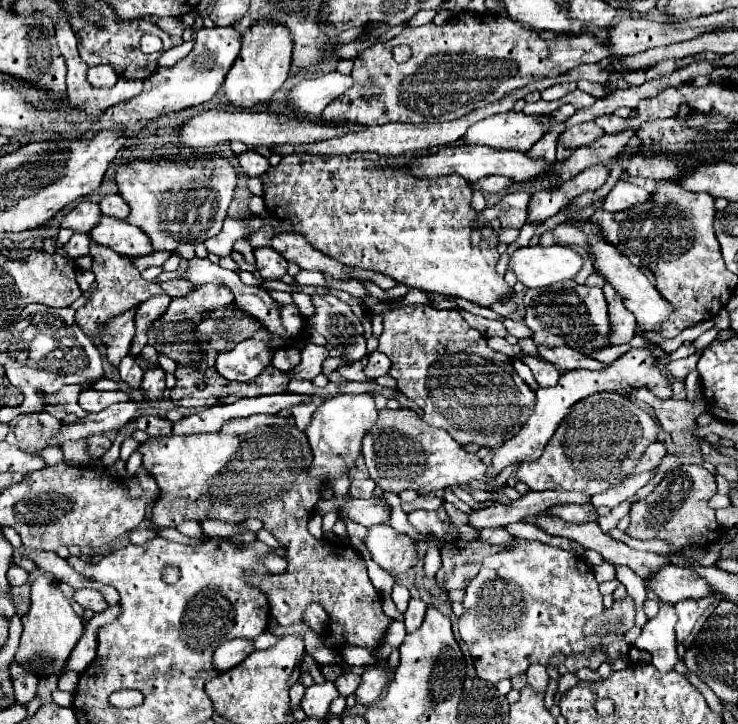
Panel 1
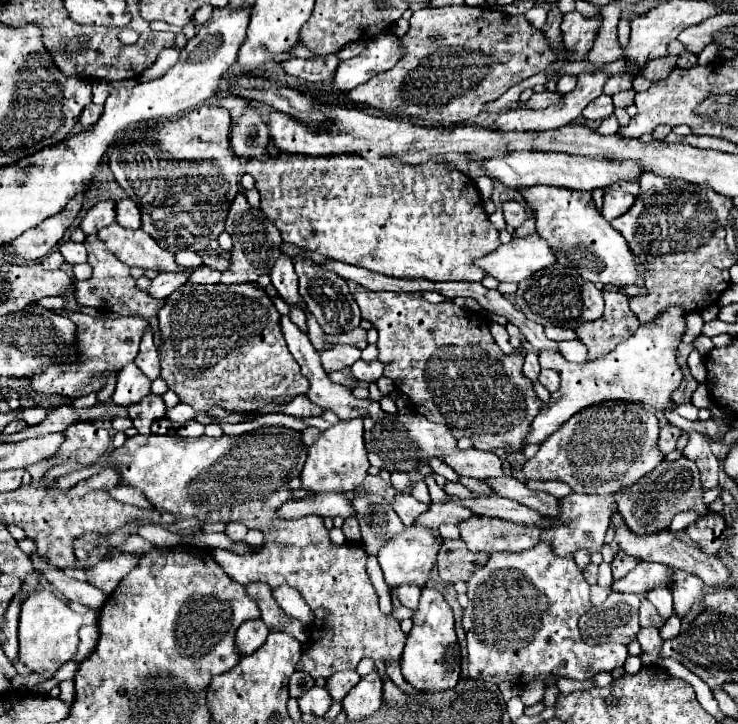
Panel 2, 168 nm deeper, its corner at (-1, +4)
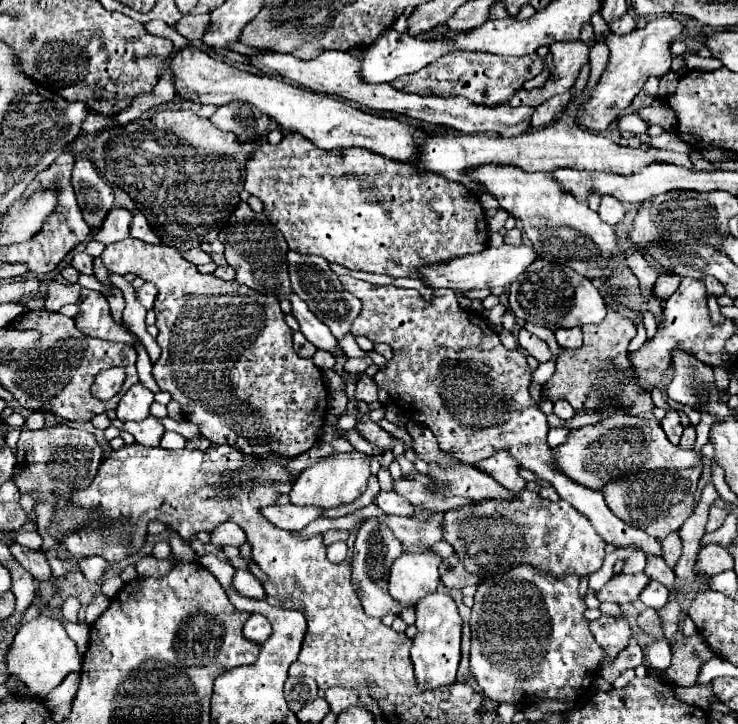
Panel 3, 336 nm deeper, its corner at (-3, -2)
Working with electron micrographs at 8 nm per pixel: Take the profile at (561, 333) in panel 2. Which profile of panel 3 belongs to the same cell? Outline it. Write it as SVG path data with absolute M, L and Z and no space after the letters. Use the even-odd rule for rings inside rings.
M563 328L563 330L557 330L555 332L555 338L559 342L561 348L567 348L567 350L573 350L573 348L579 348L583 344L583 334L581 334L581 328Z

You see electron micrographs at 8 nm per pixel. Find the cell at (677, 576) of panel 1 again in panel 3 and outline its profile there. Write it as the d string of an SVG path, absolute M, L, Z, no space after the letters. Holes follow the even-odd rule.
M615 574L597 594L601 602L615 602L615 604L629 604L635 602L641 590L649 584L649 576L641 574Z

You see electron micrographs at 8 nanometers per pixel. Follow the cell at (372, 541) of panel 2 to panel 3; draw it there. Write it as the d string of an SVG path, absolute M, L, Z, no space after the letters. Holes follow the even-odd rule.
M369 518L361 524L357 540L355 540L355 550L353 550L353 586L361 598L361 604L365 608L365 614L369 616L385 616L385 614L399 614L403 610L403 604L393 600L387 594L387 568L391 568L393 560L403 554L401 542L393 536L389 526L381 518Z

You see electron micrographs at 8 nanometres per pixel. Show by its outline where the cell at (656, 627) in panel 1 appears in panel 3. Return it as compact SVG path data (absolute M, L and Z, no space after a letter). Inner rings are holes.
M651 580L651 582L647 584L647 588L645 588L645 590L641 592L641 596L639 596L639 600L641 600L645 606L653 608L653 610L661 610L661 608L667 604L667 598L669 598L669 590L667 590L663 584L655 582L655 580Z

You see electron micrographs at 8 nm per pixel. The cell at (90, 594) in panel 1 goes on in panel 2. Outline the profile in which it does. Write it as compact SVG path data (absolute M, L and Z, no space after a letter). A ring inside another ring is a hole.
M37 552L31 554L31 560L33 560L33 566L47 578L49 584L53 584L67 600L71 602L79 602L91 610L99 610L105 602L105 592L101 592L99 588L95 588L93 584L89 582L79 582L75 578L69 578L65 576L65 572L49 562L45 562L43 558L37 556Z

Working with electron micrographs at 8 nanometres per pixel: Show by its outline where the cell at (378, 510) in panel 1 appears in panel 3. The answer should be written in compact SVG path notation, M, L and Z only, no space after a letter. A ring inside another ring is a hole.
M287 504L287 506L267 506L263 508L263 516L277 528L285 528L285 530L301 530L305 528L309 522L317 520L323 516L323 508L315 508L315 506L297 506L297 504Z

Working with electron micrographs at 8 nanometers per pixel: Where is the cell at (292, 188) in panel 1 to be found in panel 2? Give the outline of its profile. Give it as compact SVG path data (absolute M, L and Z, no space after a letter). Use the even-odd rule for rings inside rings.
M281 156L277 158L277 162L257 162L257 160L249 160L249 174L255 178L255 188L261 194L261 210L265 212L265 216L279 228L281 236L285 242L291 242L299 248L307 248L307 250L315 250L321 252L333 260L345 262L345 264L353 264L371 272L379 272L385 276L395 276L395 278L427 278L427 280L467 280L467 282L481 282L485 276L481 274L481 270L477 270L477 266L473 266L475 258L481 258L493 250L497 250L499 242L499 232L495 230L495 226L489 222L489 216L483 210L483 200L481 194L475 186L475 182L471 178L465 178L465 174L461 174L459 170L445 170L445 166L437 166L435 162L429 162L429 166L397 166L397 162L385 162L385 158L377 160L377 162L365 162L365 158L353 158L353 156Z

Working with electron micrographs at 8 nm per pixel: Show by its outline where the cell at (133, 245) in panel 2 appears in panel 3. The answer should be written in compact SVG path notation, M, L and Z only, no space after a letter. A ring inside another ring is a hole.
M127 238L105 246L101 260L113 274L133 272L157 284L159 294L153 310L157 314L155 324L159 328L157 344L161 346L161 358L153 364L153 378L161 390L169 392L171 398L181 404L185 418L195 422L211 444L229 444L257 456L281 454L293 458L317 442L319 428L325 424L329 392L313 360L301 358L293 350L293 330L285 324L283 310L275 296L255 292L235 280L223 282L211 274L199 274L195 264L165 244L145 244Z

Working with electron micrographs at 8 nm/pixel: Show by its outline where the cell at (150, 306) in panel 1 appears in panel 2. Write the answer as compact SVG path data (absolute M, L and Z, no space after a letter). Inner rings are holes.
M53 310L55 314L65 314L75 326L77 326L77 358L73 364L59 364L59 366L49 366L47 370L35 370L33 376L29 378L29 384L35 392L39 394L59 394L65 398L81 398L91 392L99 392L105 388L107 378L99 376L105 372L121 372L121 368L129 362L135 360L139 352L139 342L143 336L143 330L149 326L147 320L143 318L93 318L81 312L71 312L71 310Z

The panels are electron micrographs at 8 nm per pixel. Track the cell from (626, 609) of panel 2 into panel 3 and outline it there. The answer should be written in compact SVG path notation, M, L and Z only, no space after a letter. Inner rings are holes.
M601 614L601 618L589 622L589 628L591 628L591 634L595 636L597 644L605 648L607 660L613 660L635 638L633 628L623 614L617 618Z

